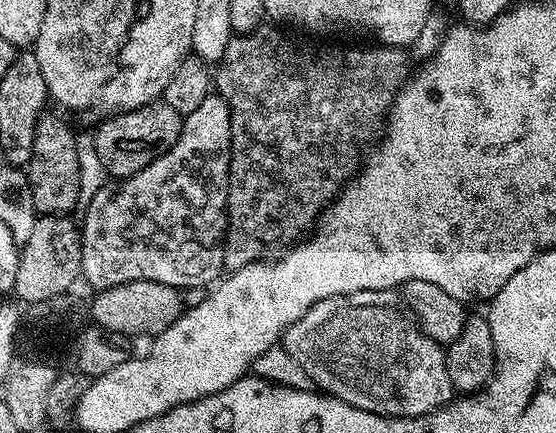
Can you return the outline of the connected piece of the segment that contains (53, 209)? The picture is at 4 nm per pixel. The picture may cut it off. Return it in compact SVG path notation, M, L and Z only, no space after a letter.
M43 113L36 124L36 138L30 157L28 177L32 188L34 209L39 215L69 215L83 201L80 196L80 163L76 160L76 134L62 118Z

